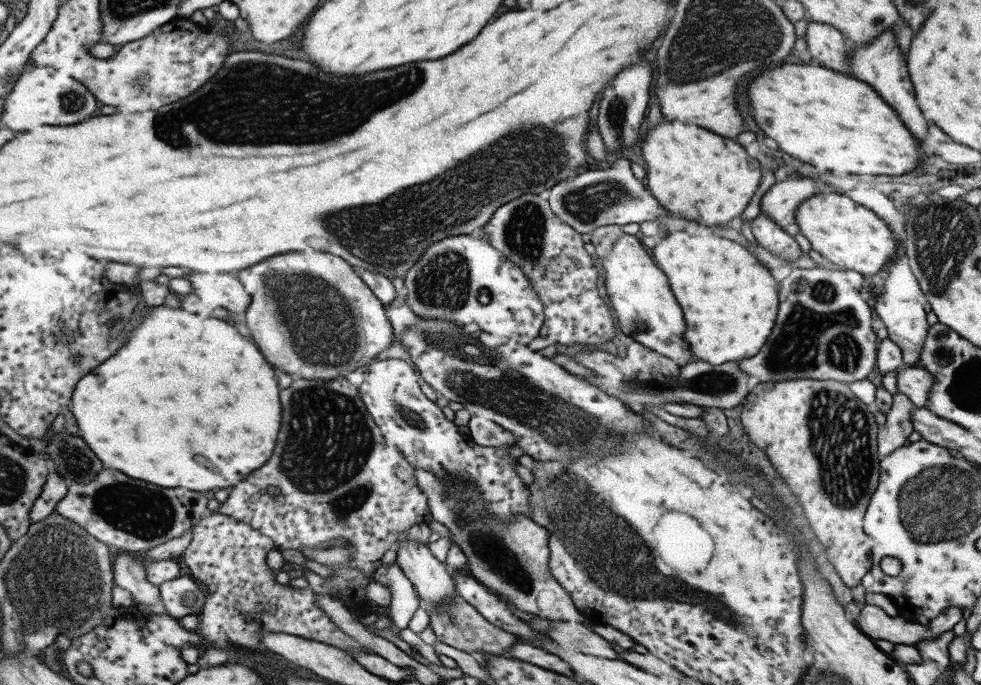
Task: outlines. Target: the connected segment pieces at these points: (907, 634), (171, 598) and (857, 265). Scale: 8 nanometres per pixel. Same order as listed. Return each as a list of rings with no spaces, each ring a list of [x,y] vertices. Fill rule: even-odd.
[[[867,602],[856,622],[859,629],[872,640],[880,639],[896,644],[921,646],[948,632],[962,620],[963,608],[949,606],[928,624],[907,621],[900,616],[891,617],[879,606]]]
[[[187,575],[163,582],[159,591],[167,614],[176,619],[187,614],[200,614],[208,597],[208,593],[200,589],[195,579]]]
[[[822,190],[816,196],[804,200],[796,210],[795,219],[800,233],[812,244],[811,250],[819,252],[826,262],[838,264],[841,270],[856,270],[862,275],[873,276],[878,274],[878,271],[884,268],[888,262],[893,261],[892,258],[894,258],[898,243],[892,238],[892,232],[886,222],[872,210],[856,204],[854,200],[836,190]]]

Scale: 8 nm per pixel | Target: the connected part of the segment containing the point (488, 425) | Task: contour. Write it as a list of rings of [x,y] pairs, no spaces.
[[[471,415],[467,426],[471,432],[470,440],[474,440],[480,446],[510,447],[510,445],[516,445],[516,438],[509,430],[484,417]]]

